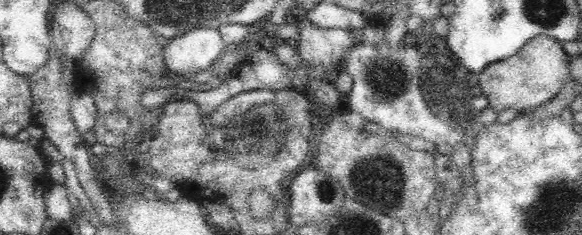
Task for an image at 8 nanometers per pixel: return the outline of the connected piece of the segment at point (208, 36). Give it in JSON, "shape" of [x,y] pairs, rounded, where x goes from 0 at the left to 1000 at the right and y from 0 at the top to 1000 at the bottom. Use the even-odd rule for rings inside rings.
{"shape":[[[340,115],[292,166],[280,264],[294,319],[326,328],[361,285],[390,209],[375,119]]]}

